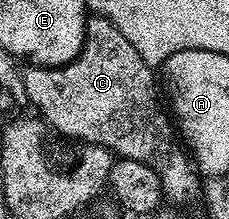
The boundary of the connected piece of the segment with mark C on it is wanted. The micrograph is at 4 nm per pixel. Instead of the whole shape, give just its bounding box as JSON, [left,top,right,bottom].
[22,16,200,202]

